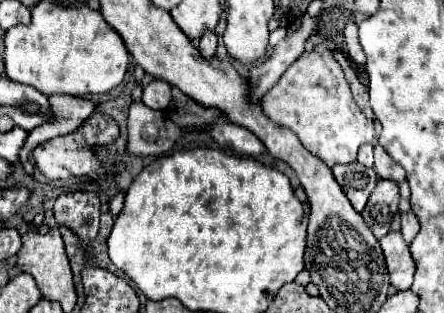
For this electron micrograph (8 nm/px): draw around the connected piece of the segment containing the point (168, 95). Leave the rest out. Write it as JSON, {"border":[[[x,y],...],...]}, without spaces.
{"border":[[[154,79],[150,85],[146,85],[144,89],[144,103],[154,109],[154,111],[162,111],[168,107],[172,99],[172,91],[170,91],[170,85],[160,81],[160,79]]]}

